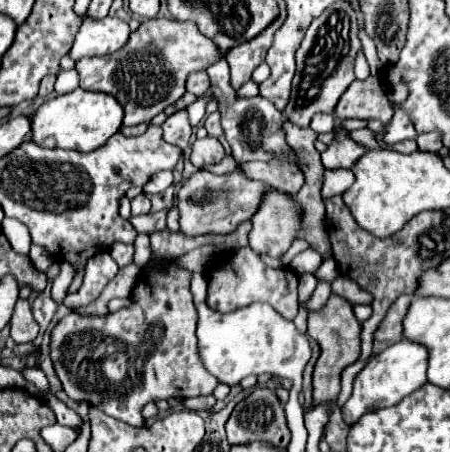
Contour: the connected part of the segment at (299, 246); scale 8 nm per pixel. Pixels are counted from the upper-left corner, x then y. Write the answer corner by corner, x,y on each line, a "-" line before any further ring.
297,239
297,241
291,245
291,249
289,249
289,251
287,251
287,253
281,257
281,263
285,263
285,265
287,265
287,263
289,263
289,261
291,261
291,259
297,255
297,253
305,251
307,247
309,247
309,243
307,243
305,239

